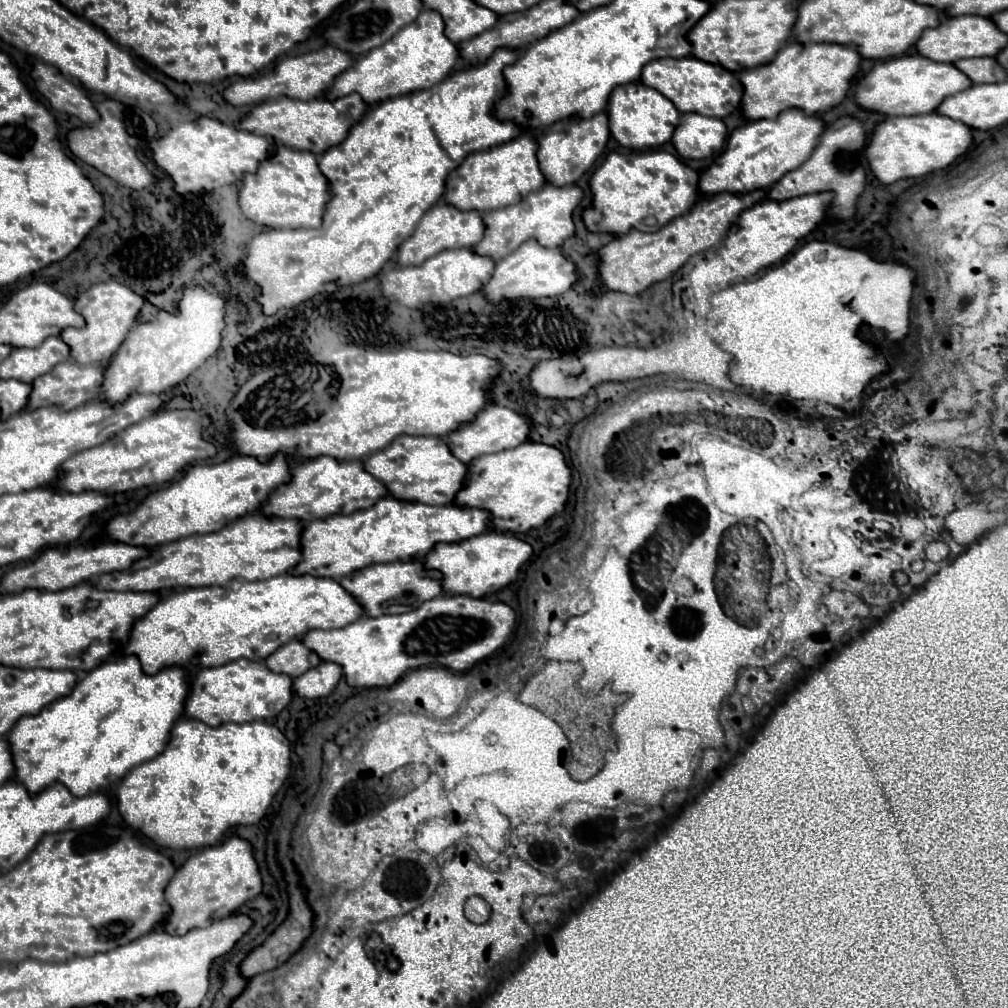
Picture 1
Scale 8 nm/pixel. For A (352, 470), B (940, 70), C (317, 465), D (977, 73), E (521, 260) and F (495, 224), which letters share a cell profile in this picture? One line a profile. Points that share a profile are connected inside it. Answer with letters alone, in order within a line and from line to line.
A C
B
D
E
F

